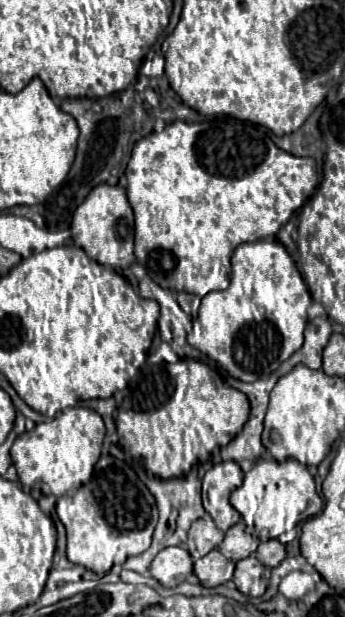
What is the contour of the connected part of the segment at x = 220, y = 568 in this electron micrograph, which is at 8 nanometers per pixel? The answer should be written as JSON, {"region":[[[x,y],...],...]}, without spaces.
{"region":[[[218,550],[208,552],[204,558],[194,562],[194,574],[200,578],[202,586],[214,588],[228,582],[234,574],[234,562],[222,556]]]}

